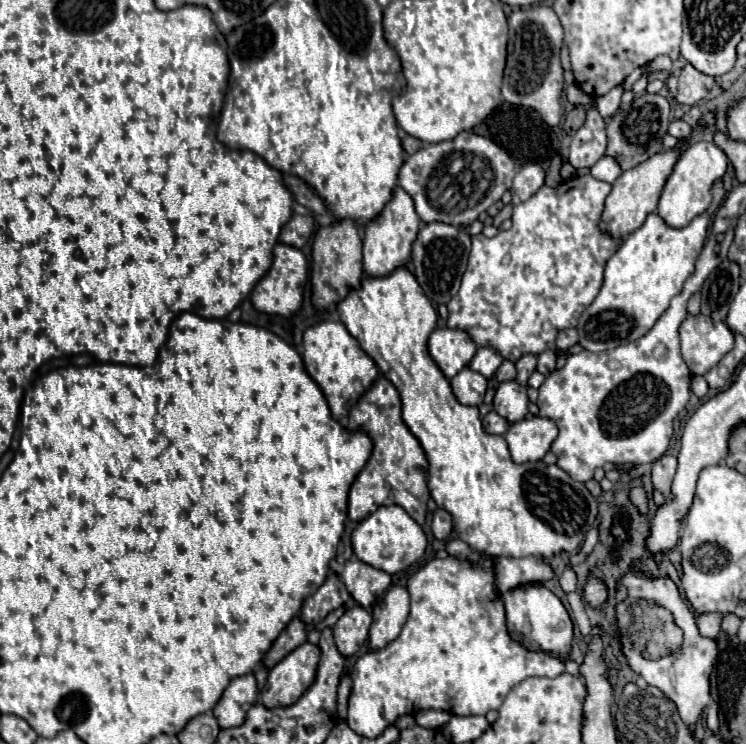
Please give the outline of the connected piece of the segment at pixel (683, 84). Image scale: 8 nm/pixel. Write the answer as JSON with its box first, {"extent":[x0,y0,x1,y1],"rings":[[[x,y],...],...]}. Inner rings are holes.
{"extent":[676,64,716,106],"rings":[[[686,64],[682,68],[682,72],[680,72],[680,78],[678,78],[678,94],[676,94],[676,100],[680,104],[694,106],[702,98],[706,98],[706,94],[712,90],[714,84],[716,82],[714,82],[712,76],[706,76],[702,72],[698,72],[692,64]]]}

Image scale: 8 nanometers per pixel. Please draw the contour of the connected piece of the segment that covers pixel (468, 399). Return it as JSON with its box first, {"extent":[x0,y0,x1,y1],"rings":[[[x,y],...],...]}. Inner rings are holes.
{"extent":[450,368,488,406],"rings":[[[464,368],[462,372],[458,372],[450,380],[450,384],[452,384],[452,392],[454,392],[454,396],[460,404],[478,406],[478,404],[482,404],[488,382],[478,372],[472,372],[470,368]]]}

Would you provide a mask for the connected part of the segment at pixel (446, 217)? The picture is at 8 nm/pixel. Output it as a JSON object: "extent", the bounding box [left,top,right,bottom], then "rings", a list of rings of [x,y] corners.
{"extent":[398,132,518,226],"rings":[[[460,132],[446,142],[428,144],[406,158],[398,186],[410,194],[422,222],[446,222],[452,226],[472,224],[482,212],[502,198],[512,186],[518,166],[492,140],[474,132]]]}

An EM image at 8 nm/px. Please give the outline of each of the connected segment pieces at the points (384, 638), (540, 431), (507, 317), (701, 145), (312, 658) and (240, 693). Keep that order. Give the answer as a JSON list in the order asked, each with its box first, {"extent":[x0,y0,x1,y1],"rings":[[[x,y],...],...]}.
[{"extent":[368,586,410,652],"rings":[[[392,586],[372,608],[372,628],[368,636],[368,650],[376,652],[390,644],[402,630],[410,612],[410,596],[406,588]]]},{"extent":[506,416,558,464],"rings":[[[534,416],[532,420],[522,420],[510,424],[506,432],[506,442],[516,464],[542,460],[544,454],[550,450],[550,444],[556,440],[558,428],[552,420],[544,420]]]},{"extent":[446,174,624,362],"rings":[[[586,174],[586,176],[580,176],[580,178],[578,176],[576,178],[570,178],[570,180],[562,182],[558,188],[542,186],[532,198],[528,198],[526,202],[514,206],[514,216],[512,216],[512,228],[510,230],[498,232],[494,238],[486,238],[484,234],[472,236],[472,250],[470,250],[470,256],[468,256],[468,268],[466,268],[466,272],[462,276],[460,290],[446,304],[448,306],[448,318],[446,318],[448,328],[460,328],[460,330],[468,332],[478,346],[490,346],[490,348],[498,350],[504,360],[510,360],[510,362],[516,362],[524,354],[534,354],[536,356],[536,354],[540,354],[540,352],[544,352],[548,348],[554,348],[556,334],[560,330],[564,330],[564,328],[576,328],[582,312],[598,296],[598,292],[602,288],[604,264],[616,252],[616,248],[620,248],[620,244],[624,242],[624,238],[614,238],[612,234],[600,230],[600,218],[602,218],[602,210],[604,210],[604,200],[610,194],[610,190],[612,190],[612,184],[602,182],[602,180],[596,180],[592,174]]]},{"extent":[658,142,728,228],"rings":[[[692,142],[680,156],[680,160],[674,166],[674,172],[670,174],[660,202],[658,202],[658,216],[670,226],[670,228],[684,228],[690,224],[692,218],[704,214],[712,202],[710,188],[716,178],[722,178],[726,172],[728,158],[726,154],[712,142]]]},{"extent":[260,642,320,708],"rings":[[[304,642],[280,660],[270,672],[260,700],[266,708],[280,708],[294,704],[314,682],[316,666],[320,662],[320,648]]]},{"extent":[214,674,258,728],"rings":[[[254,674],[236,676],[230,680],[222,698],[214,706],[214,716],[220,728],[234,728],[244,722],[250,706],[258,702],[258,688]]]}]

